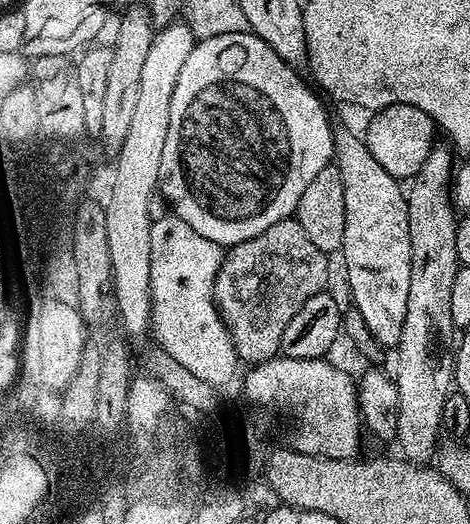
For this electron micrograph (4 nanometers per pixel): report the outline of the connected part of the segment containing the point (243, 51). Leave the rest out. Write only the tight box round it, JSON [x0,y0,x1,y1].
[159,31,335,246]

